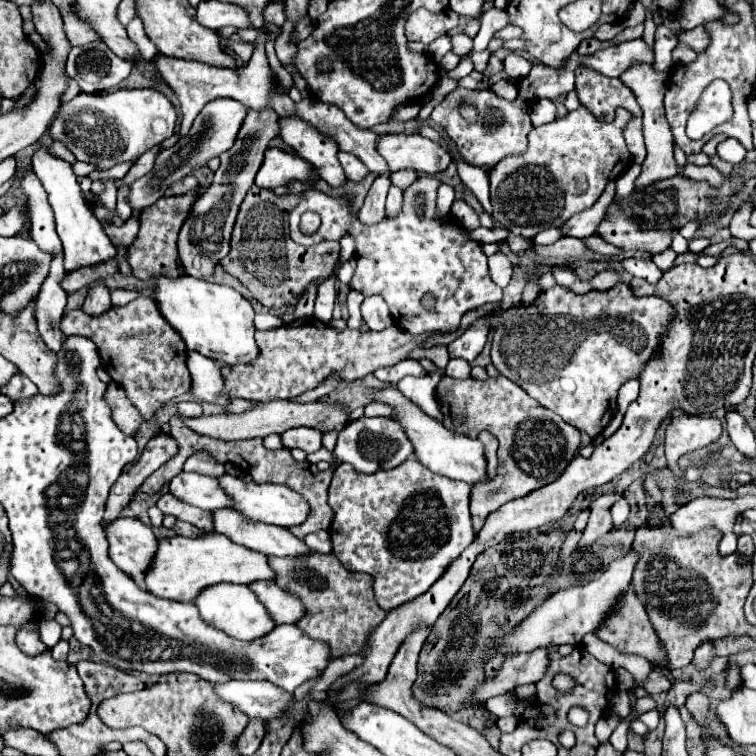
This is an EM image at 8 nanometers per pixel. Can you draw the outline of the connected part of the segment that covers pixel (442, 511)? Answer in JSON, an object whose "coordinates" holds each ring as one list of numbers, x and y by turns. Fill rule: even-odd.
{"coordinates":[[415,457,395,469,377,471,375,477,381,493,375,493,373,489,373,475,359,473,347,463,337,465,329,487,329,505,335,511,329,535,333,541,333,555,341,561,341,565,353,573,361,571,371,575,379,607,391,611,423,595,447,571,449,563,453,563,453,559,457,559,461,551,473,543,473,525,469,519,471,487,467,483,435,475]]}

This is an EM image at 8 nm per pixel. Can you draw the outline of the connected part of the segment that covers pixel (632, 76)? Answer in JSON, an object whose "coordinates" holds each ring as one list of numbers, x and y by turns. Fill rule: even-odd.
{"coordinates":[[635,63,633,67,629,67,629,71,625,71,621,75,621,81,633,91,633,95,637,97,637,103,643,109,643,133,645,133,645,145,647,145,647,159,641,165,641,175,635,181,635,187,645,187,651,185,653,181,659,179,667,179,667,177,675,177,675,175,683,175,689,179,697,179,697,181,709,181,713,187,719,187,723,183,723,175,711,167,711,165,677,165,675,157,673,157,673,133,671,127,665,119,665,107,663,107,663,97,667,91,667,73,657,73,653,71,651,65,643,65,643,63]]}

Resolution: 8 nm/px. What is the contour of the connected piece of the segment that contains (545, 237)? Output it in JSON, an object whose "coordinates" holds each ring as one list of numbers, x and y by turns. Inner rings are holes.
{"coordinates":[[559,229,541,231,541,233,537,233,537,235,531,239,531,243,533,243,533,245,551,245,551,243,555,243,555,241,561,237,557,231,559,231]]}

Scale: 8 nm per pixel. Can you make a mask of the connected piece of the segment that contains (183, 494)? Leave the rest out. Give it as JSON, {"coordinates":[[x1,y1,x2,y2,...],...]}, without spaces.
{"coordinates":[[179,473,169,483,169,493,173,493,183,503,189,503,189,505,195,505,207,511,233,507,233,499,225,495,217,479,205,477,199,473]]}

